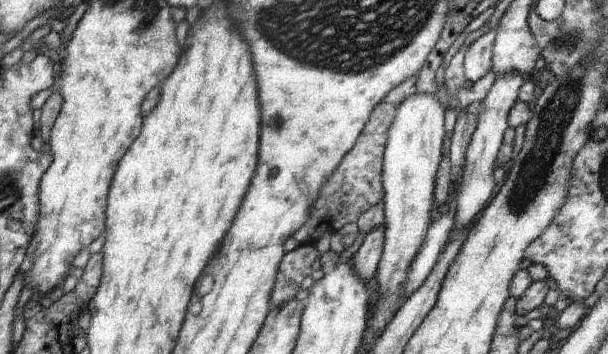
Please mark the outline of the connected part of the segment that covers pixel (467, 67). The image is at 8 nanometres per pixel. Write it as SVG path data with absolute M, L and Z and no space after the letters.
M494 26L481 37L467 43L468 50L464 54L463 69L465 77L470 82L475 83L480 80L491 69L492 47L494 46L497 28L498 26Z

